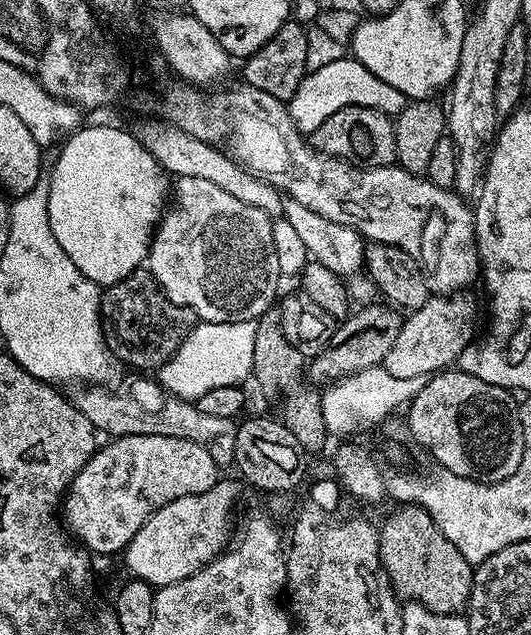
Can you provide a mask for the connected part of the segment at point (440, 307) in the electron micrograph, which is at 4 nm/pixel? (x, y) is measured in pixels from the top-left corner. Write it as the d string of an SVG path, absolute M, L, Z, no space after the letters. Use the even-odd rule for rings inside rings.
M465 292L433 296L423 308L412 311L404 319L402 330L387 353L383 367L395 377L432 376L456 363L459 352L474 341L473 321L477 318L477 302Z

